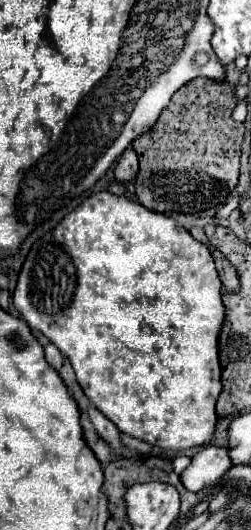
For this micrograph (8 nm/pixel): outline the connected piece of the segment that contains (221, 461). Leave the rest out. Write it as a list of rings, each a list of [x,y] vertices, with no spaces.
[[[205,446],[205,448],[201,448],[201,450],[191,458],[191,464],[181,472],[181,482],[183,482],[183,486],[185,486],[187,490],[199,492],[199,490],[203,490],[205,486],[217,482],[231,466],[233,466],[233,464],[229,464],[229,454],[227,454],[227,448],[225,448],[225,446],[221,446],[221,448],[219,448],[219,446]]]

